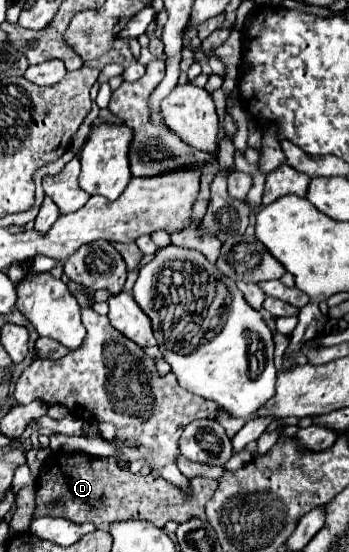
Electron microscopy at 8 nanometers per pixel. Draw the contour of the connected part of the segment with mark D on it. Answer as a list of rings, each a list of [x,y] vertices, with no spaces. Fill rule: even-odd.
[[[53,452],[41,466],[35,480],[35,516],[63,516],[71,522],[93,522],[95,526],[109,524],[115,520],[149,520],[151,524],[163,528],[169,520],[181,524],[189,518],[206,521],[205,504],[217,490],[215,478],[195,477],[191,480],[191,496],[177,490],[165,478],[153,474],[131,474],[123,470],[115,458],[93,458],[85,452]],[[61,498],[61,506],[53,508],[49,502]]]

